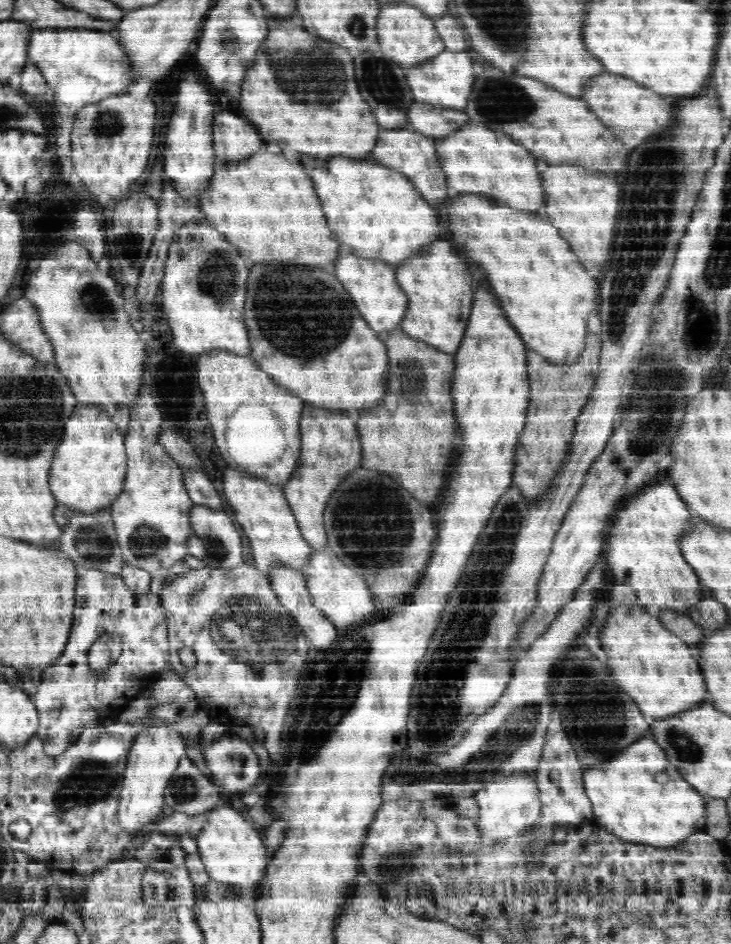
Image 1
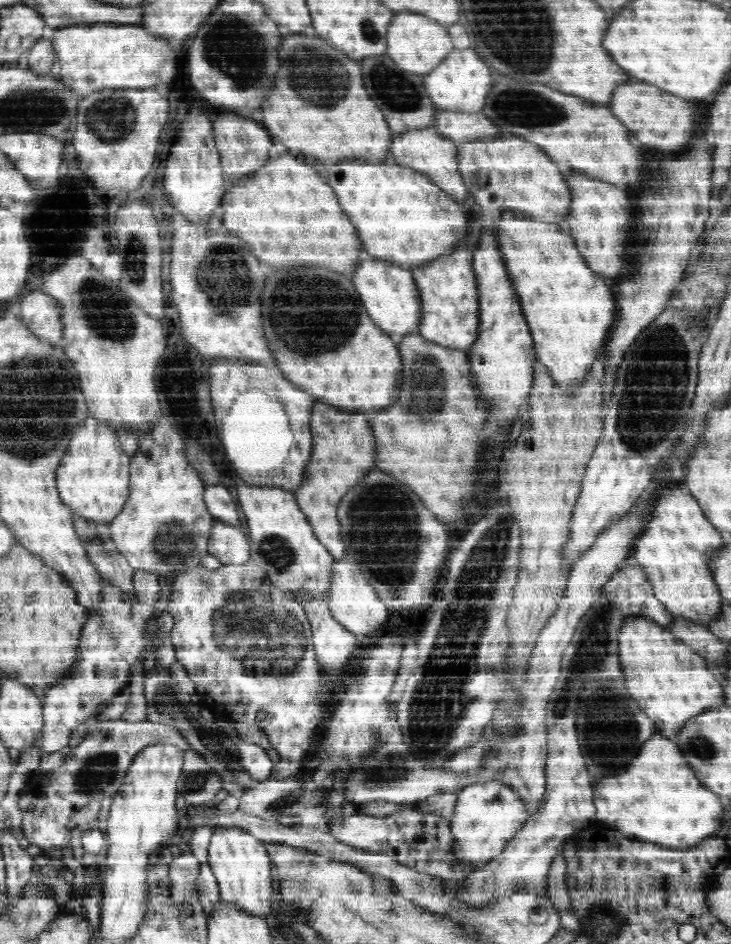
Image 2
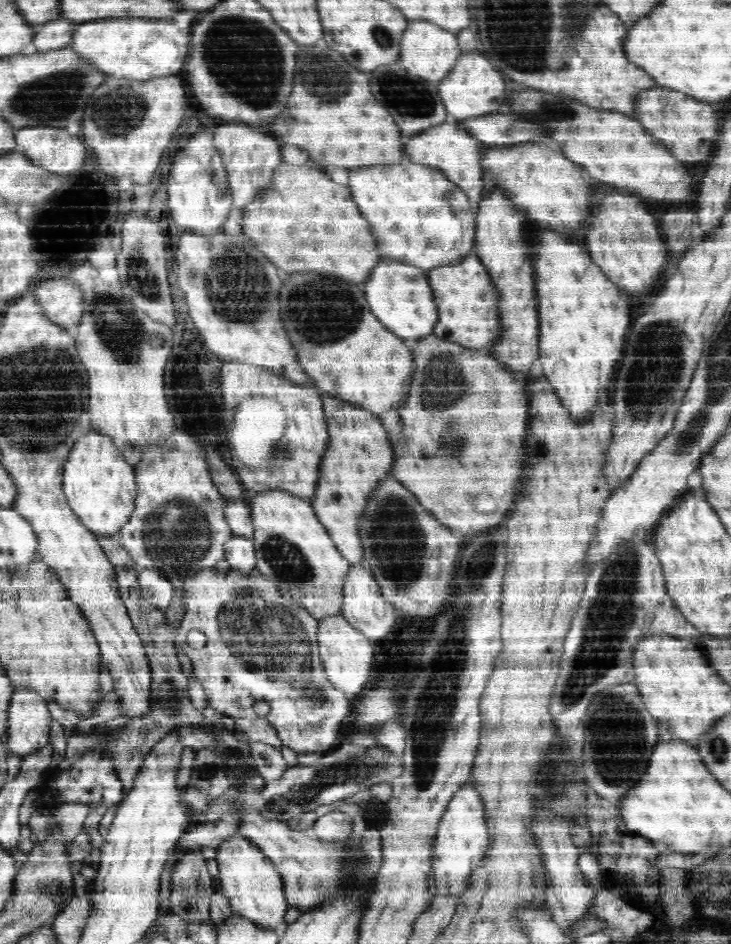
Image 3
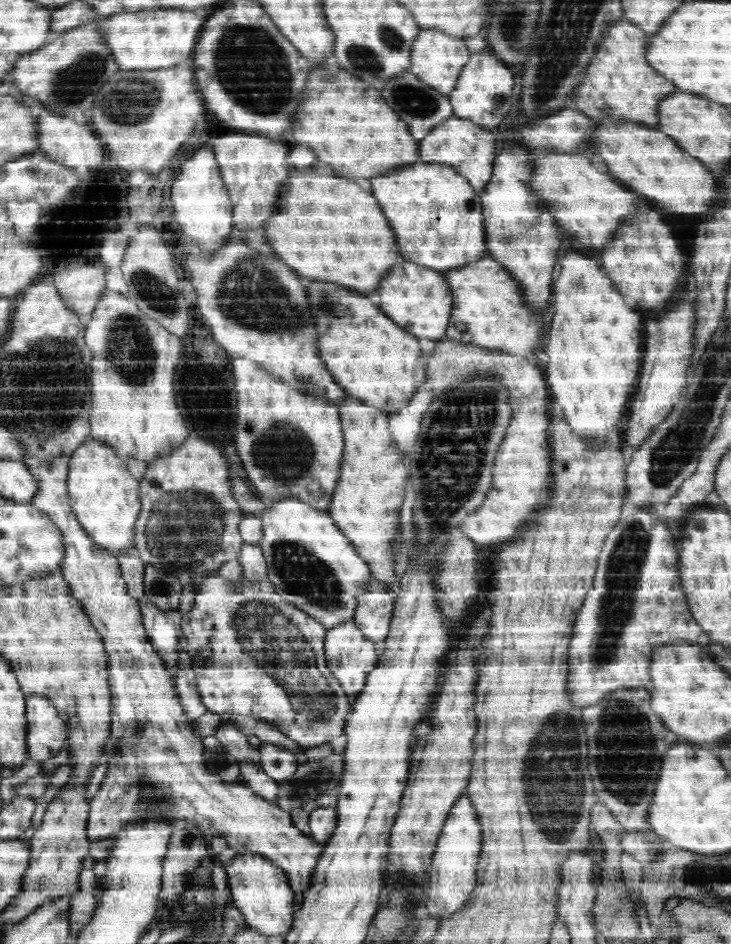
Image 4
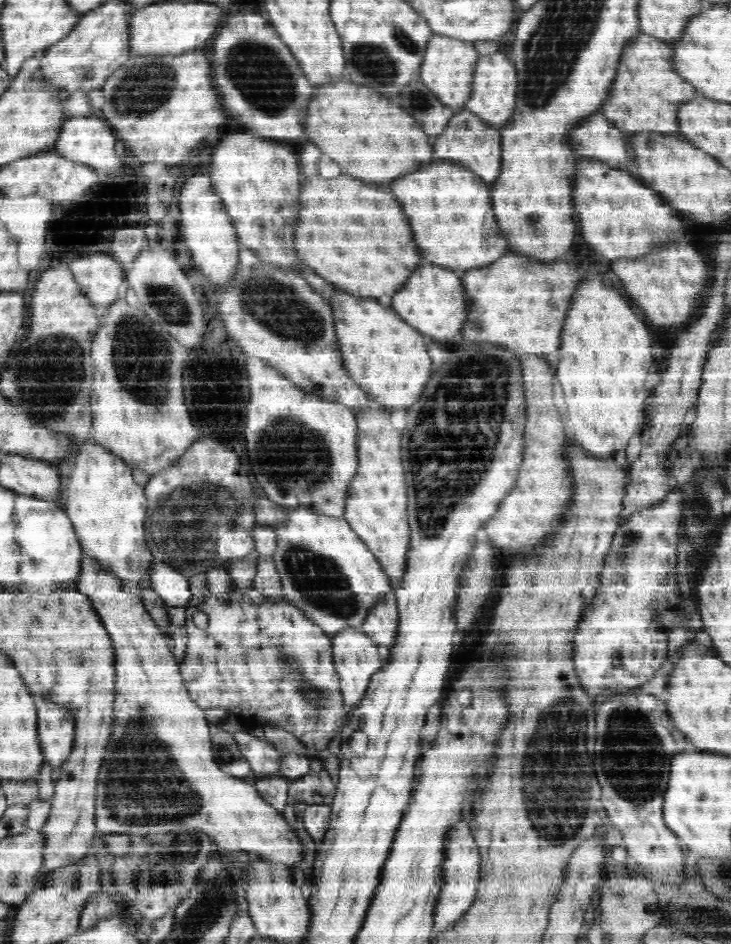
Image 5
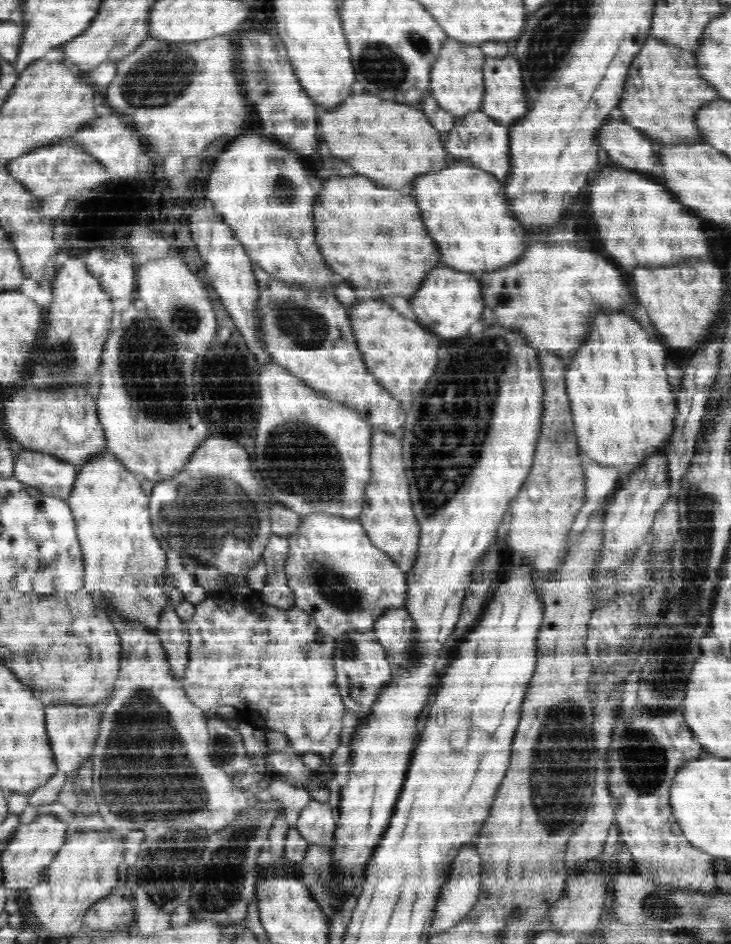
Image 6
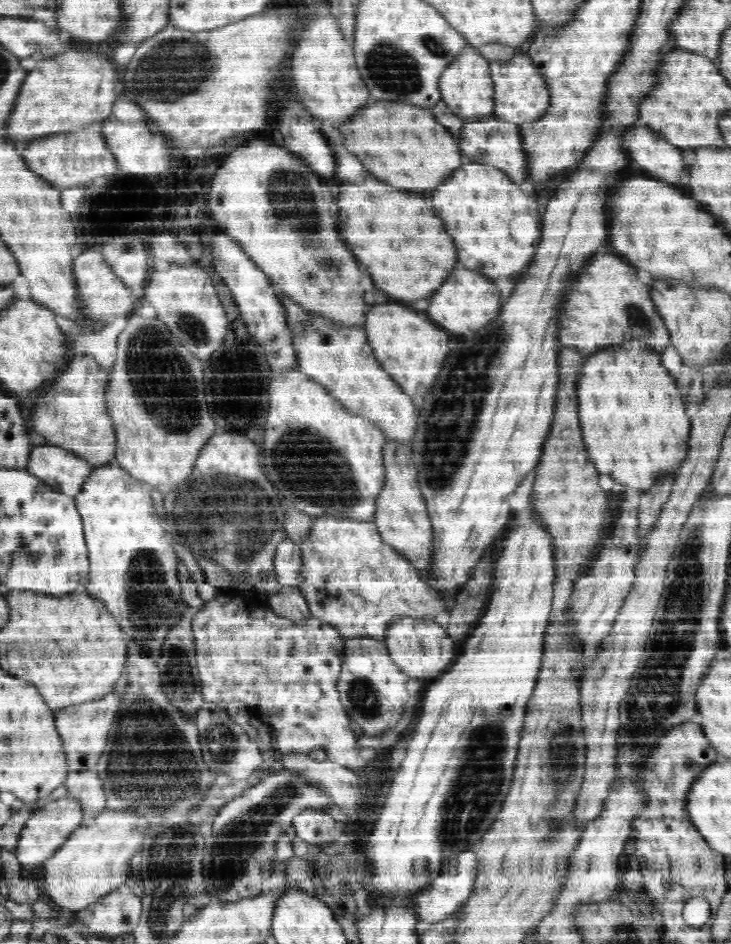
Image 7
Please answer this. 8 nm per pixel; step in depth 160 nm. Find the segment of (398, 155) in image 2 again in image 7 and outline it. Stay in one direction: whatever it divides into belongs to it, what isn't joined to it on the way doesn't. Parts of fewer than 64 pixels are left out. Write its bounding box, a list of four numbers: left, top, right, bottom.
[458,116,531,187]

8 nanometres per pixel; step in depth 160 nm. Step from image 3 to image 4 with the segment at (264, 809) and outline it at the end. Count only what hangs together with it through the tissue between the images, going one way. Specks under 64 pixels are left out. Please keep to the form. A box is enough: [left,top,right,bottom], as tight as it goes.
[275,754,343,814]

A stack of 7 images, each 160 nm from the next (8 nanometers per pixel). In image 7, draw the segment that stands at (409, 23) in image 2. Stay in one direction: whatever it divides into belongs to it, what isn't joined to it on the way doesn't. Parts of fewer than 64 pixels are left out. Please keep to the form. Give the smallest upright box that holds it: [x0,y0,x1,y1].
[439,47,495,123]

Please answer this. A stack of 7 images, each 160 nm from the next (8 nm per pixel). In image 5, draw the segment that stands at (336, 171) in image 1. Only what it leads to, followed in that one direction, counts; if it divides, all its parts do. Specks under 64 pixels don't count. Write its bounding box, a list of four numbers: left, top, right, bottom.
[392,161,510,274]

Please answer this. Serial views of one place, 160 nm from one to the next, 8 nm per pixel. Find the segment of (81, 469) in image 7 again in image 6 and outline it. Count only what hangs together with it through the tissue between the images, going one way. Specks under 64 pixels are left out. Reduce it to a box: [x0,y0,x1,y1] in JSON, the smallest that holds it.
[13,450,80,500]

